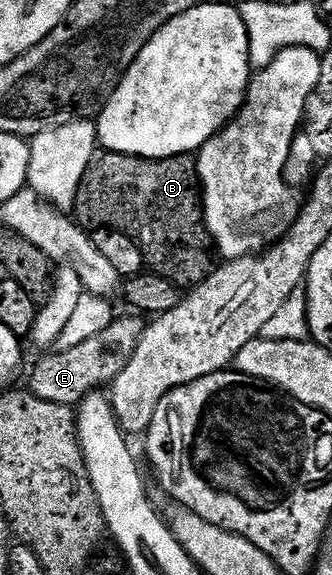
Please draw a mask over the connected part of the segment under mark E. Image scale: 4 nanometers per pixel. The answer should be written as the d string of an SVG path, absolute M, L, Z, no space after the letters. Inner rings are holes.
M118 316L111 321L109 327L91 339L87 339L80 346L53 351L45 356L33 369L28 388L35 397L47 402L62 405L78 406L89 393L110 384L119 376L130 363L133 351L143 338L145 321L142 316ZM143 320L143 321L142 321Z

